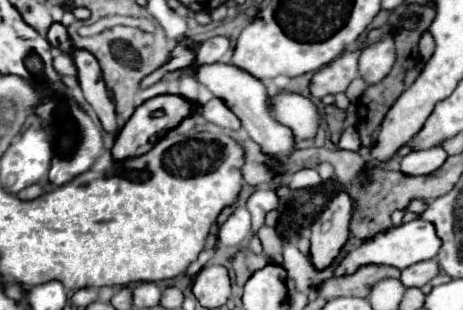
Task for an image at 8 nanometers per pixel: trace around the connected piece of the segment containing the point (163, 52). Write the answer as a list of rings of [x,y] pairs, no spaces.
[[[75,21],[71,27],[67,27],[67,33],[69,33],[75,49],[87,49],[99,61],[103,81],[105,81],[107,89],[113,93],[113,97],[115,97],[119,121],[127,123],[129,117],[135,111],[133,97],[135,97],[135,93],[137,93],[137,89],[141,85],[141,79],[145,79],[149,73],[153,73],[157,67],[161,67],[167,61],[167,55],[171,51],[171,43],[165,37],[165,31],[159,27],[159,23],[155,23],[155,29],[157,29],[155,35],[143,33],[143,31],[133,29],[133,27],[117,27],[117,29],[103,31],[97,37],[79,37],[77,27],[81,27],[85,23],[87,21]]]

